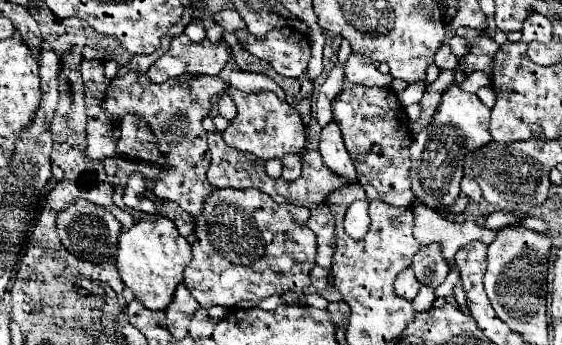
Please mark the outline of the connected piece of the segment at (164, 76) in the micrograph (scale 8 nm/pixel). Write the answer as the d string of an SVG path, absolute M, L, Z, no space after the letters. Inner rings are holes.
M182 34L172 40L170 50L150 66L146 76L150 82L156 84L166 82L168 78L176 78L184 72L218 76L228 58L230 48L224 40L220 44L210 44L208 40L196 44Z

